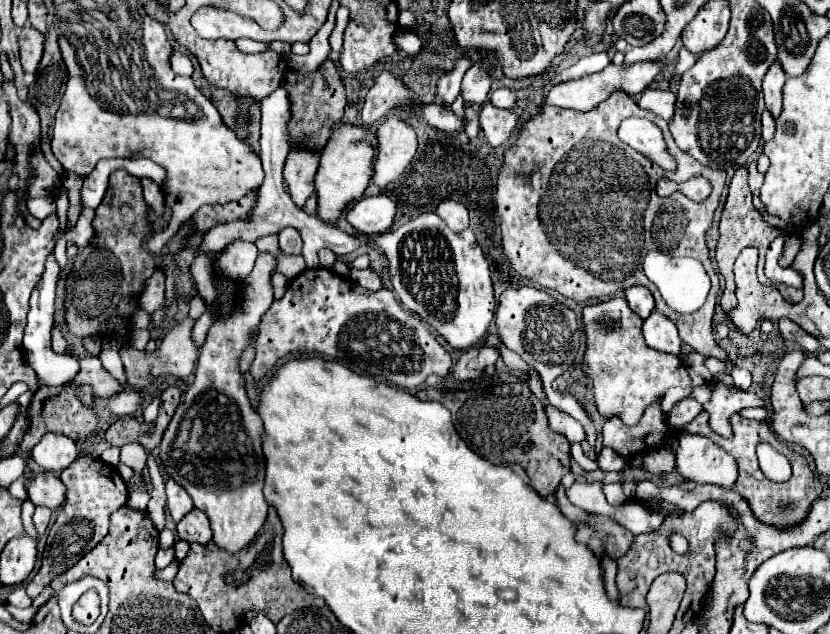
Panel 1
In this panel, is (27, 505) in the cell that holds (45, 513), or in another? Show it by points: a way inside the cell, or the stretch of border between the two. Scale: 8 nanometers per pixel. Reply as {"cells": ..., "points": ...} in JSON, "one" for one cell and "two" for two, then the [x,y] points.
{"cells":"two","points":[[37,507],[35,508],[35,514],[33,514],[33,524],[35,525],[35,530],[37,530],[37,534],[39,534],[39,537]]}

